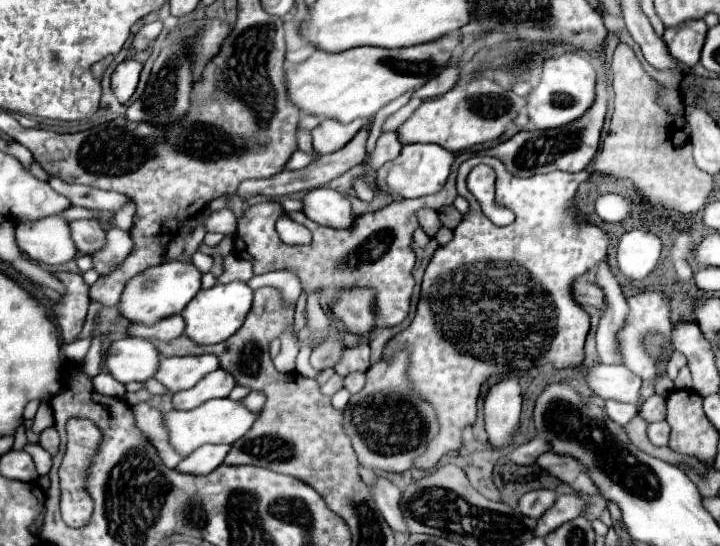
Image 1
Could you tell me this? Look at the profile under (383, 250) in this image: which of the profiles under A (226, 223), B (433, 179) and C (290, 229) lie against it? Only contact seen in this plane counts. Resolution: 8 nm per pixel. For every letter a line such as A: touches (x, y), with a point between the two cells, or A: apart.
A: touches (238, 228)
B: touches (432, 193)
C: touches (296, 222)

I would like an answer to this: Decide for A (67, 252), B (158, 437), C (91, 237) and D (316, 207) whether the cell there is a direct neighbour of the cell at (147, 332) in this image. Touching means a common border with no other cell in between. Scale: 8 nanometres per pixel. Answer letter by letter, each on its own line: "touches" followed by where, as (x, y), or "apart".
A: apart
B: apart
C: apart
D: apart

